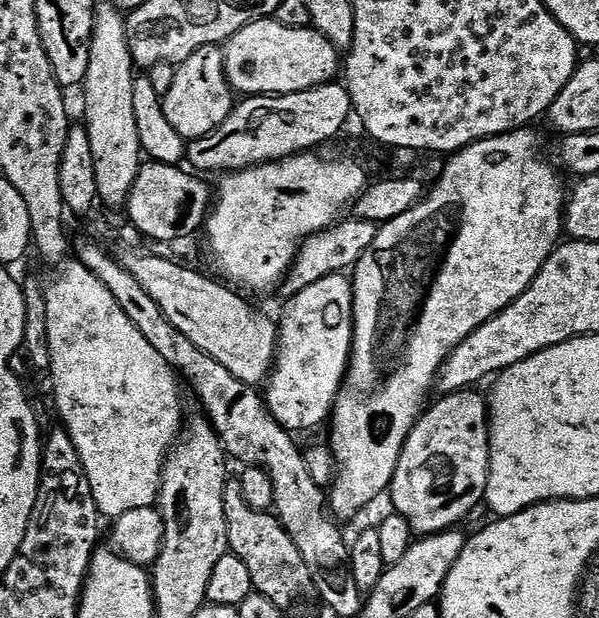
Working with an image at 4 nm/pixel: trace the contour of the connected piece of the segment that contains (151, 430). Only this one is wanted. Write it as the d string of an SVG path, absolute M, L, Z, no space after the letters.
M67 261L60 273L62 275L44 290L50 353L48 378L54 381L54 402L62 413L61 425L74 442L80 464L84 464L98 513L103 519L113 520L132 508L148 508L157 503L162 466L184 421L184 409L178 399L179 379L164 356L144 340L140 328L124 316L124 308L116 304L112 292L108 292L84 264Z

